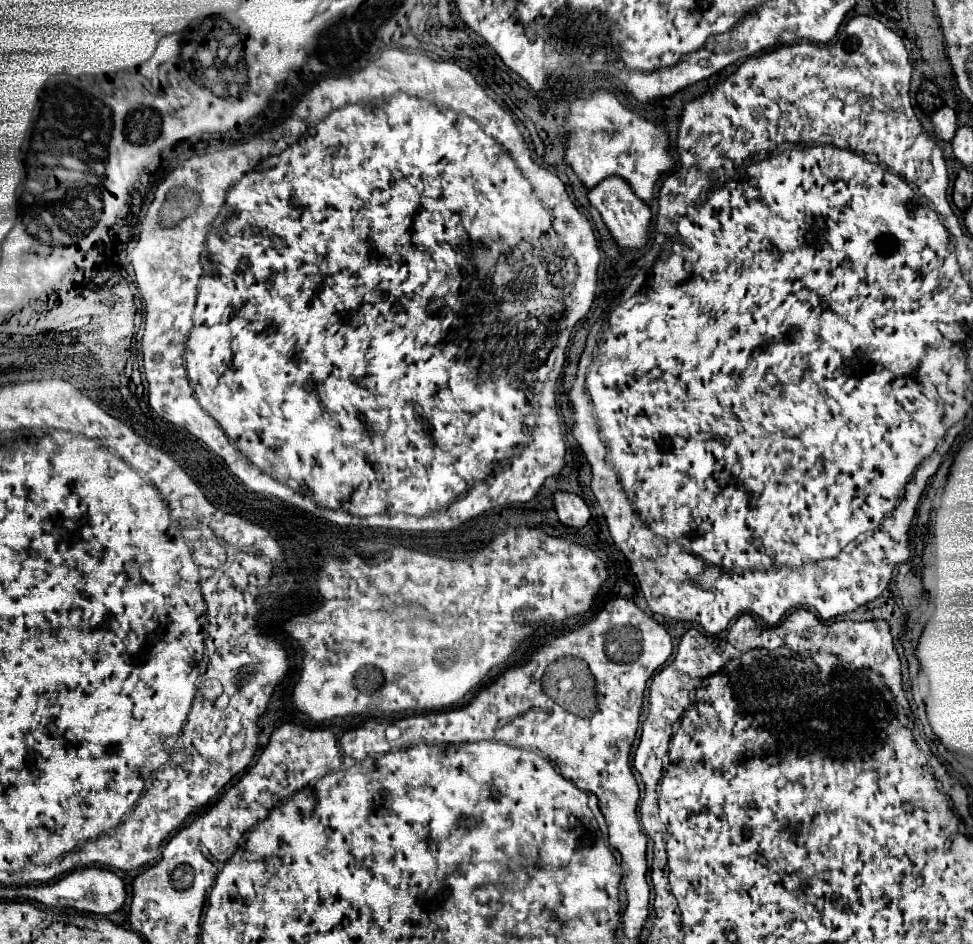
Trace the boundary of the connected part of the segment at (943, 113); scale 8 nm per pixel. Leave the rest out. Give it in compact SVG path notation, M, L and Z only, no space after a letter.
M940 106L938 110L932 112L932 122L934 122L934 132L938 134L940 140L952 140L956 132L956 114L950 106Z

